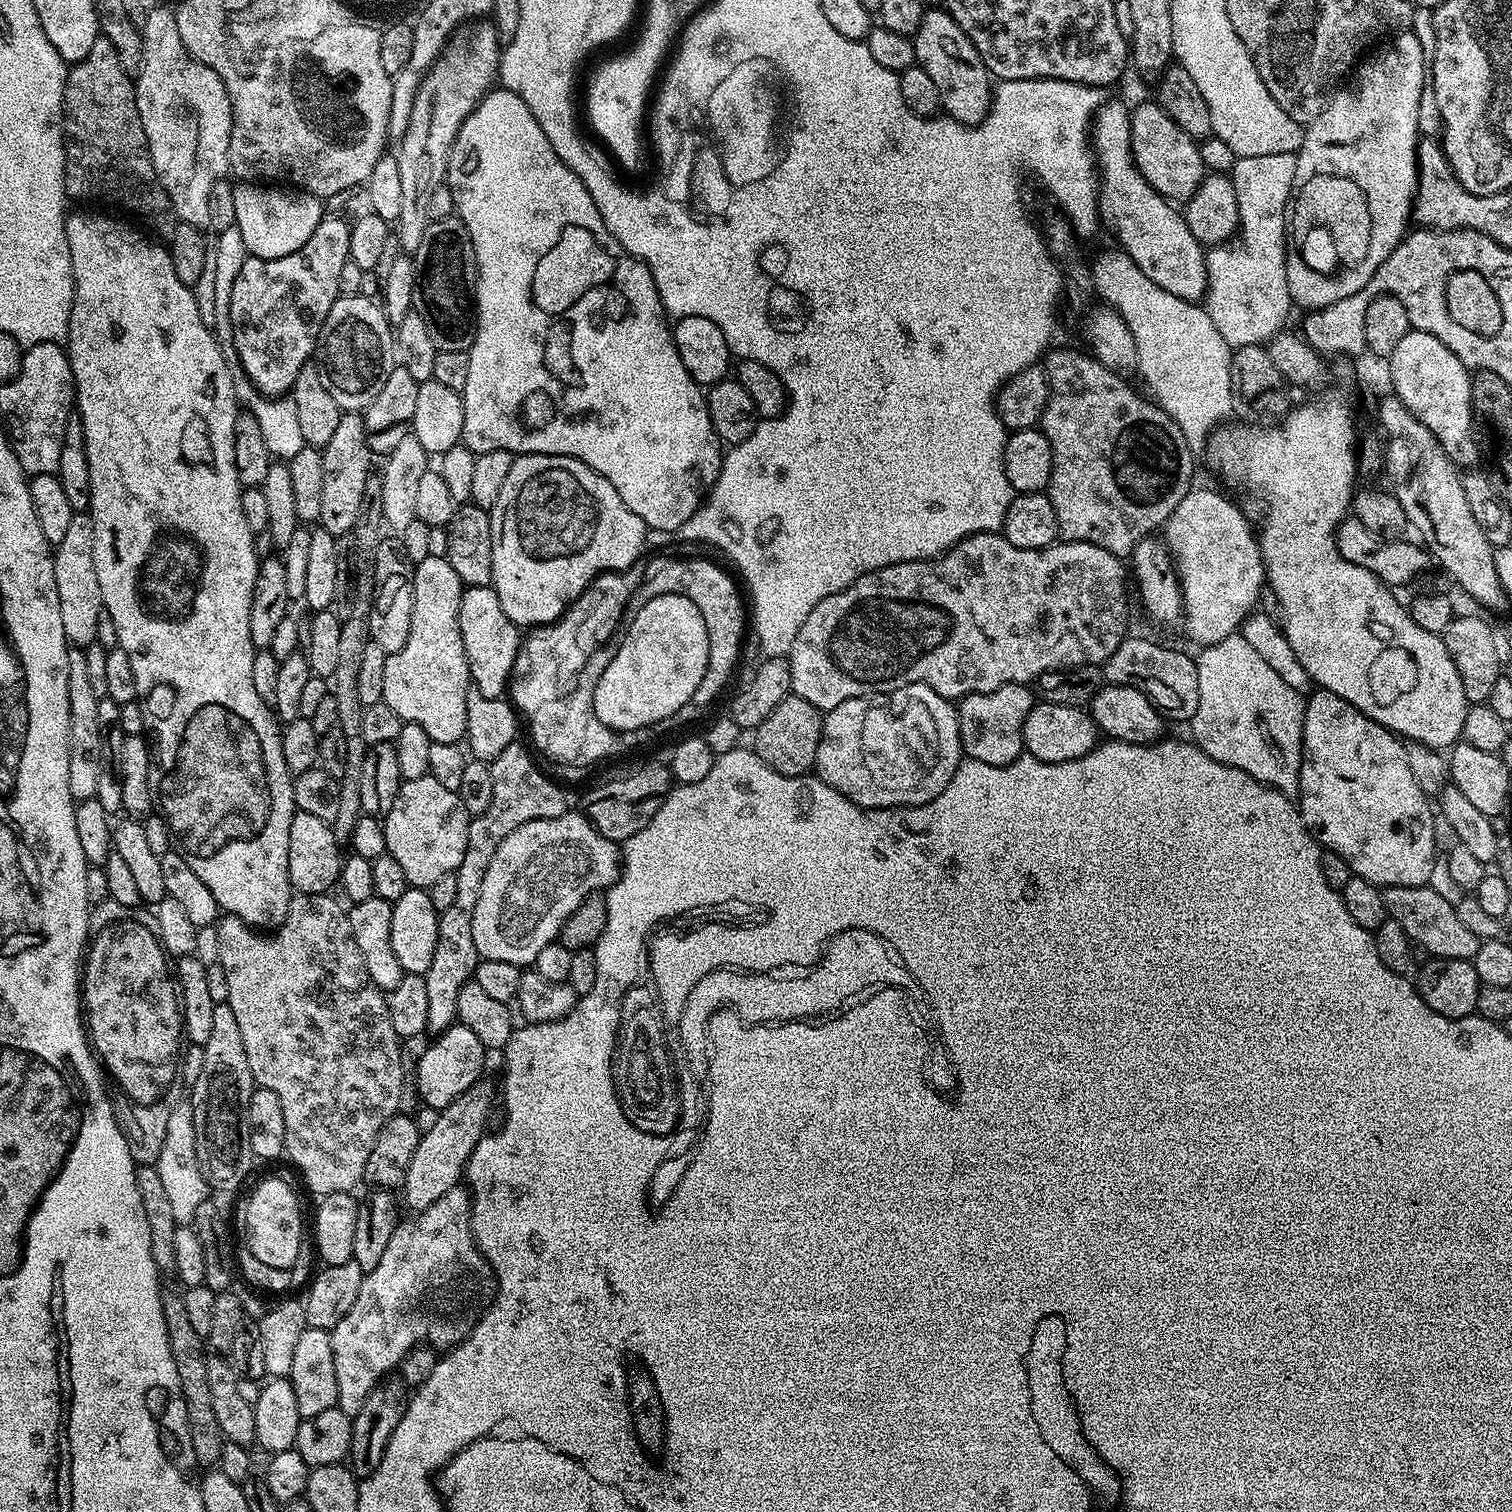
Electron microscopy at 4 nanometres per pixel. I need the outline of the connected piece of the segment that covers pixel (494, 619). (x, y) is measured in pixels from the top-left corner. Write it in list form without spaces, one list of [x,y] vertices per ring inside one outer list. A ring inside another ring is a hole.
[[[489,586],[486,588],[465,587],[460,599],[458,622],[462,630],[462,646],[466,650],[466,662],[471,683],[485,698],[501,699],[509,687],[509,676],[514,658],[520,649],[521,629],[502,610],[498,594]]]

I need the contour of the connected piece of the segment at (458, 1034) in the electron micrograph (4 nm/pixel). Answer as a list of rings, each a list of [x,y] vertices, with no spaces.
[[[459,1022],[451,1024],[433,1040],[436,1041],[421,1054],[416,1064],[414,1089],[425,1105],[428,1103],[432,1110],[439,1110],[454,1102],[454,1098],[466,1094],[466,1090],[470,1090],[470,1086],[477,1084],[485,1075],[486,1050],[482,1042],[478,1042],[478,1037]]]

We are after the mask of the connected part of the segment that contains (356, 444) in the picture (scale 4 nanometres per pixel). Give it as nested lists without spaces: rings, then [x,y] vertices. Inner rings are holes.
[[[344,412],[338,418],[338,426],[330,442],[326,442],[322,450],[322,510],[318,524],[331,536],[347,537],[355,526],[362,505],[363,490],[373,471],[372,460],[374,453],[368,445],[368,431],[363,415],[360,412]]]

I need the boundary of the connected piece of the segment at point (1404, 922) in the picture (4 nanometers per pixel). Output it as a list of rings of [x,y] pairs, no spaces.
[[[1394,886],[1383,889],[1383,893],[1388,919],[1402,926],[1417,949],[1425,948],[1429,957],[1441,960],[1458,958],[1475,961],[1482,942],[1458,919],[1456,905],[1446,902],[1446,898],[1434,894],[1434,890],[1427,886]]]

